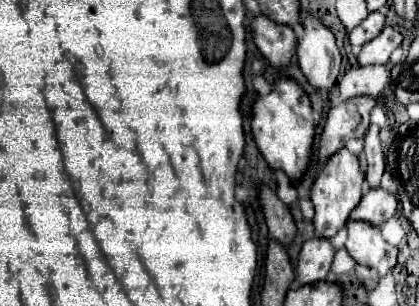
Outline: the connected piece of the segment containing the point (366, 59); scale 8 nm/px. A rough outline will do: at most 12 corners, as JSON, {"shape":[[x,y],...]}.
{"shape":[[385,26],[361,48],[361,66],[387,64],[401,44],[395,28]]}

